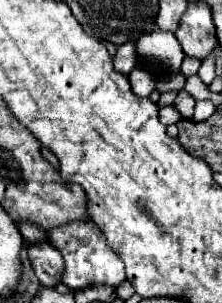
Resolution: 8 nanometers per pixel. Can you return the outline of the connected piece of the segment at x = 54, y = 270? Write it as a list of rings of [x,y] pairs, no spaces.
[[[47,241],[29,245],[29,261],[41,285],[45,287],[59,285],[59,277],[63,273],[63,257],[53,245],[49,245]]]

